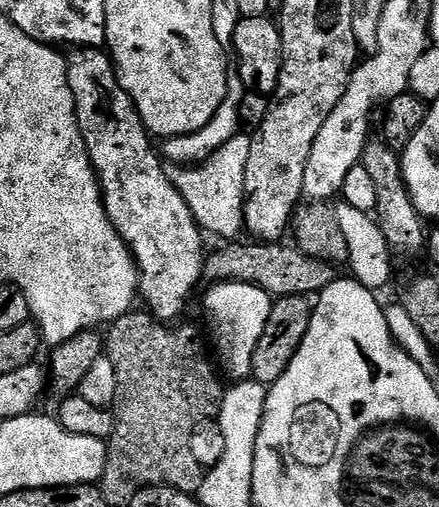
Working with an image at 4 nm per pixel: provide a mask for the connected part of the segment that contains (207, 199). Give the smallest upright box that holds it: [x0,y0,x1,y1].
[165,135,251,242]

